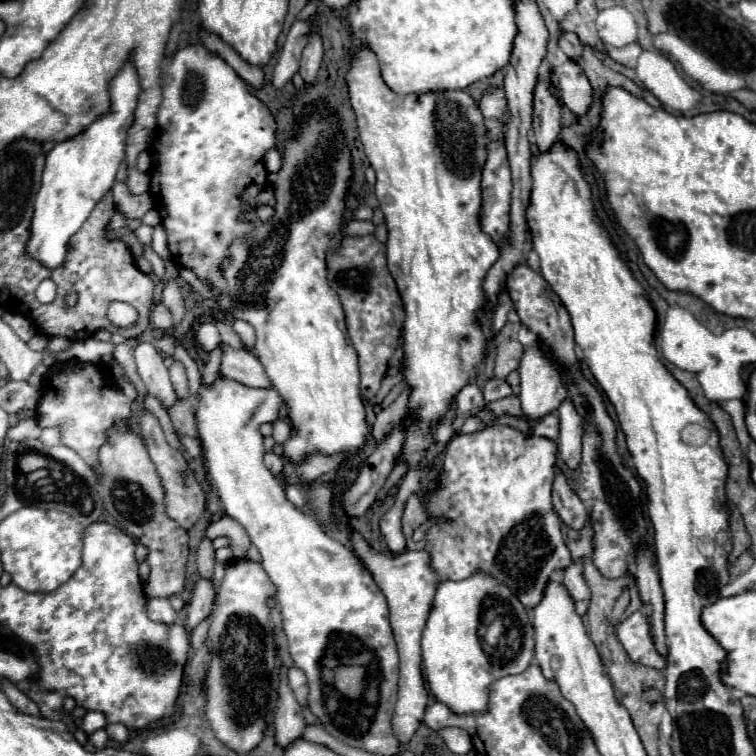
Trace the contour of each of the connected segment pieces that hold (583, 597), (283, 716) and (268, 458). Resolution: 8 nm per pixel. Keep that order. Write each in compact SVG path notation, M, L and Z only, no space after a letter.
M573 560L573 564L565 570L565 576L563 576L563 584L567 586L569 594L573 596L575 600L575 610L577 614L585 614L587 608L589 608L589 600L591 600L591 590L585 582L585 576L583 576L583 560Z
M285 668L279 670L279 676L281 676L281 684L279 684L279 702L277 702L277 712L275 712L275 738L277 738L277 746L285 750L293 742L303 738L307 722L301 714L299 702L295 700L293 692L287 686Z
M269 452L269 454L265 454L264 459L265 465L269 468L273 475L278 475L283 471L284 459L282 456Z

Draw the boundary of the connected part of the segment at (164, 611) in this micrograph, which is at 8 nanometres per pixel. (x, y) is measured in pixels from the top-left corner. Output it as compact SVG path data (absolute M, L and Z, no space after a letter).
M149 598L147 610L149 610L149 618L155 622L173 624L177 620L177 612L173 610L173 606L167 598Z

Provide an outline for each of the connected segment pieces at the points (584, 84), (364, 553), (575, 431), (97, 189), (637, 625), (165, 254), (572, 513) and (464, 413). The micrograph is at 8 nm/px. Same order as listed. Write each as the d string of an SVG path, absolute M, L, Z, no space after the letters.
M567 60L561 66L553 68L553 78L557 82L561 102L573 114L585 114L591 106L591 84L575 60Z
M353 532L353 548L355 554L363 560L367 570L373 574L377 586L385 594L391 612L391 628L395 634L395 642L399 648L401 658L401 672L399 672L399 694L393 710L393 736L399 740L399 746L405 746L413 734L417 732L419 724L423 722L423 712L427 708L427 688L421 672L421 632L425 628L425 616L429 616L429 600L433 600L433 592L437 588L439 576L431 566L431 556L427 550L407 550L397 558L389 558L371 550L371 546L363 540L361 534Z
M565 400L559 408L561 432L559 432L559 454L567 468L575 470L581 462L581 436L583 436L583 420L577 416L577 410L569 400Z
M127 62L109 80L109 98L111 98L109 112L93 120L81 134L75 134L59 142L47 154L41 190L35 200L31 238L27 244L27 254L45 264L47 268L57 268L63 264L69 238L81 228L81 224L95 208L95 204L113 188L117 170L125 158L127 132L135 120L139 94L141 84L137 78L137 70L131 62Z
M633 612L627 620L623 620L617 626L617 638L633 662L639 662L657 670L665 668L667 662L655 650L649 634L649 622L641 612Z
M159 228L159 234L153 234L151 246L153 246L153 250L155 250L163 260L171 258L171 254L169 254L169 250L167 250L167 234L165 234L163 228Z
M559 470L553 482L553 508L559 518L573 530L581 530L585 524L589 524L589 508L581 504L579 496L569 488L567 478Z
M475 384L465 386L465 388L457 394L457 412L455 412L455 418L453 418L452 423L455 431L461 429L463 422L465 422L467 418L479 414L483 408L485 408L485 400L483 400L481 390L479 390Z

